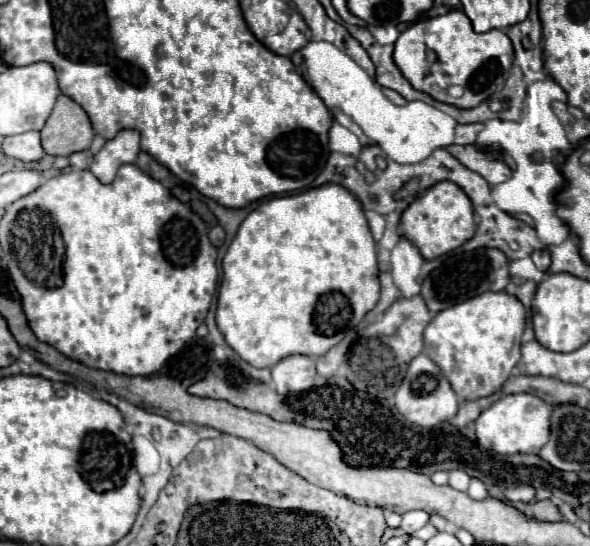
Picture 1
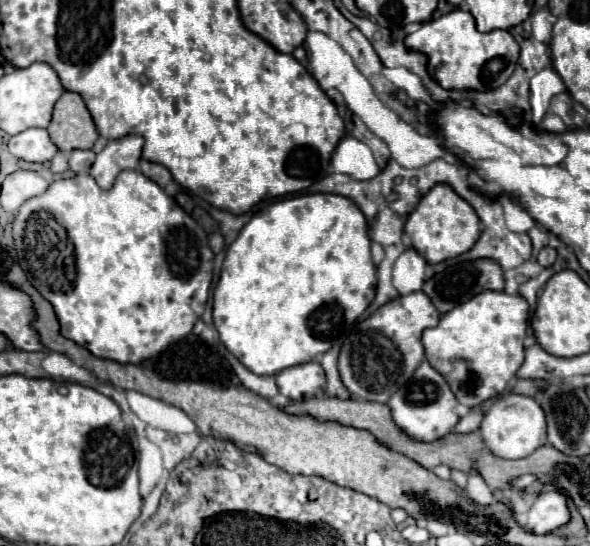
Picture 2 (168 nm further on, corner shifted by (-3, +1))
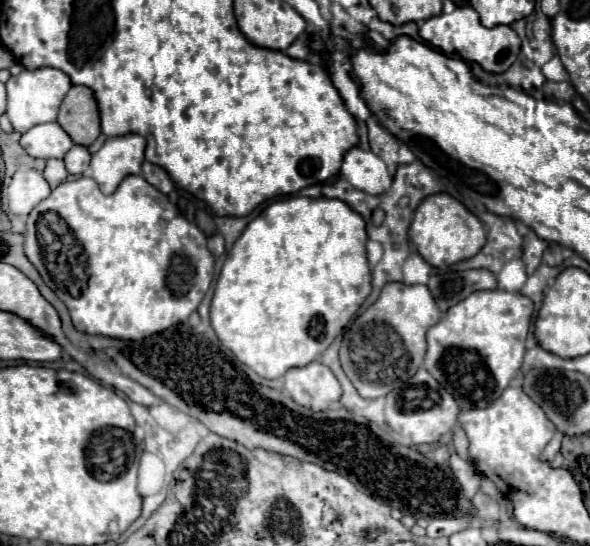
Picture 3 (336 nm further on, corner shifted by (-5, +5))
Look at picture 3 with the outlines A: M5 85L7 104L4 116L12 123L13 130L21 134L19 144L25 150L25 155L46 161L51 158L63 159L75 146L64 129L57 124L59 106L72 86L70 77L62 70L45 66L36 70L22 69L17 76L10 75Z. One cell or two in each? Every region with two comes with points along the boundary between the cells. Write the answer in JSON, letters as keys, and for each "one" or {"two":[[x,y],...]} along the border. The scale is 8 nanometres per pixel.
{"A":{"two":[[56,121],[38,123],[21,134]]}}

